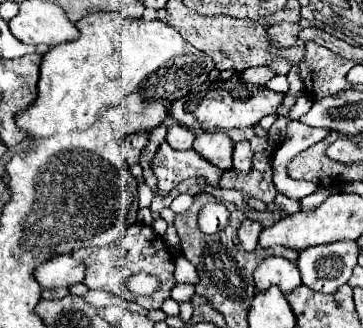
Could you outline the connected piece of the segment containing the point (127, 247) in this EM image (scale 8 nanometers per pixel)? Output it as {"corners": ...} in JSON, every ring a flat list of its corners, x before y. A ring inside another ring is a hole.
{"corners":[[131,225,127,227,127,231,121,235,121,239,117,239,113,245,107,245,107,247,89,247,89,249,79,249,79,251,73,251,71,253,75,259,79,259,81,263,85,263,87,267,87,273,85,273,85,285,89,289,103,289,103,291,109,291,109,293,115,293,119,295,121,299,125,301,135,301,139,303,141,307,145,309,159,309,163,301,169,299,169,293,171,289,175,287,175,279,173,279,173,269,175,269,175,261,173,261,173,255,169,253,169,249,165,247,165,241,163,237,159,237,151,227,147,225],[135,273,153,273,161,279,161,289,151,295,151,297,135,297,127,287,125,287,125,281,135,275]]}

